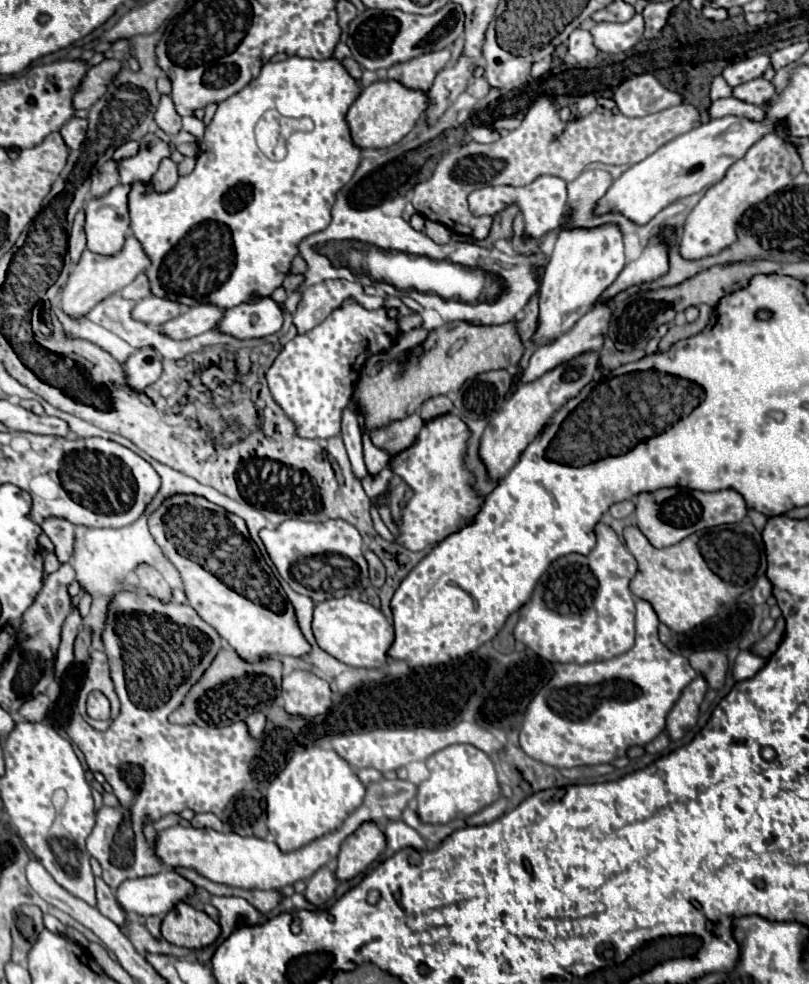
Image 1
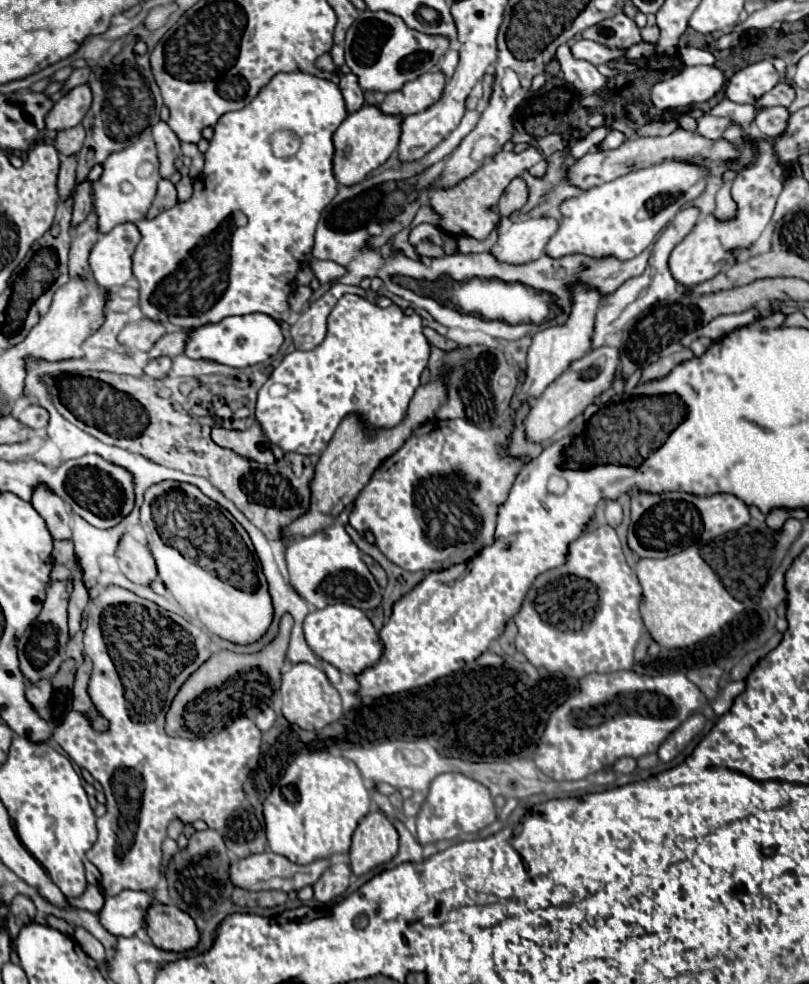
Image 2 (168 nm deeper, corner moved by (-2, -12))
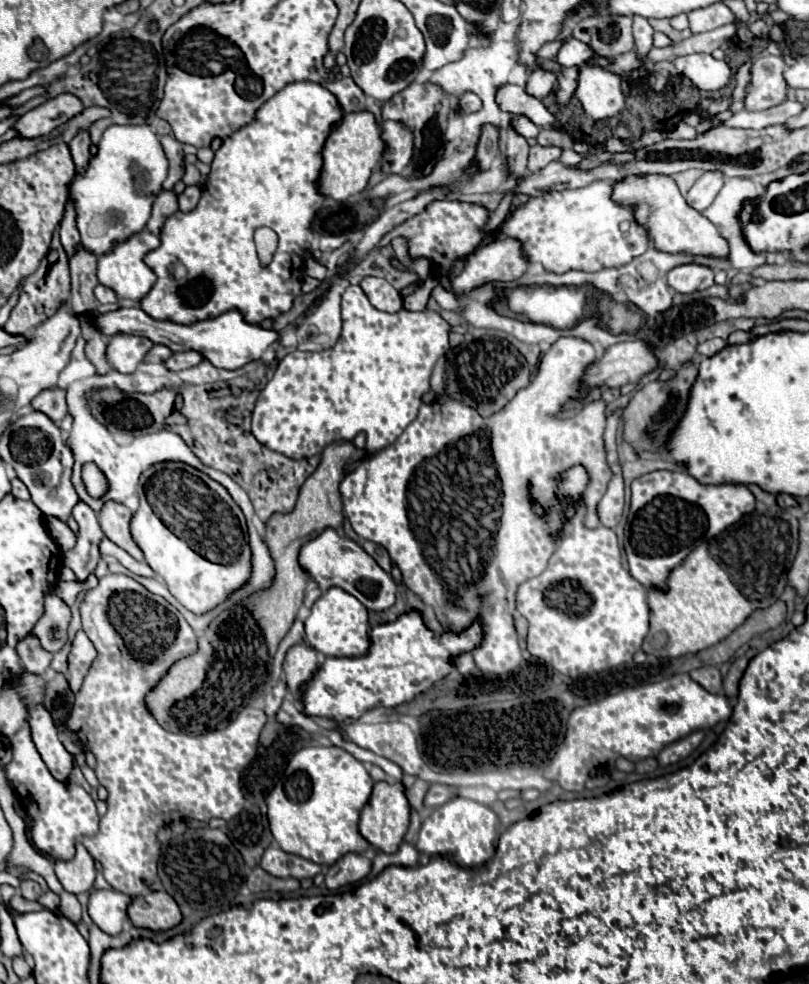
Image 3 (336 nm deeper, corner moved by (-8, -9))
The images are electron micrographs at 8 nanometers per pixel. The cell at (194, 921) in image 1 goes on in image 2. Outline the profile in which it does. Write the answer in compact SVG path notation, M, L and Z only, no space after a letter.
M152 904L146 916L146 930L156 948L170 952L186 952L200 942L196 922L176 906Z

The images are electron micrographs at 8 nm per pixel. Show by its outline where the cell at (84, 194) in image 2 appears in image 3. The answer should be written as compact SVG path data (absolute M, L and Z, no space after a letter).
M78 131L76 137L70 141L70 151L74 157L74 163L78 165L78 171L86 169L86 161L90 161L90 135L88 131Z

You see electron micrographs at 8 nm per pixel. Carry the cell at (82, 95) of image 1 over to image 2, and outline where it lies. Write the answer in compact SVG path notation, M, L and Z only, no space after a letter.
M82 84L72 88L62 100L58 100L48 114L48 130L66 130L82 124L86 112L92 106L92 88Z

